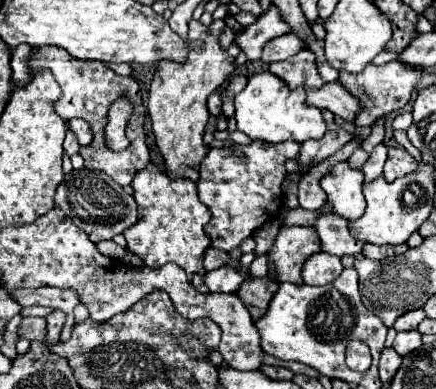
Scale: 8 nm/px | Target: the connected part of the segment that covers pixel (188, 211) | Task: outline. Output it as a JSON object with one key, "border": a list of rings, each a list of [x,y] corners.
{"border":[[[153,162],[139,170],[131,182],[133,198],[139,206],[139,220],[123,232],[127,248],[139,254],[149,268],[159,268],[167,262],[175,262],[187,274],[205,274],[203,252],[209,246],[209,236],[205,234],[205,224],[211,214],[209,208],[199,200],[197,186],[189,178],[171,180],[167,172],[159,170]]]}

